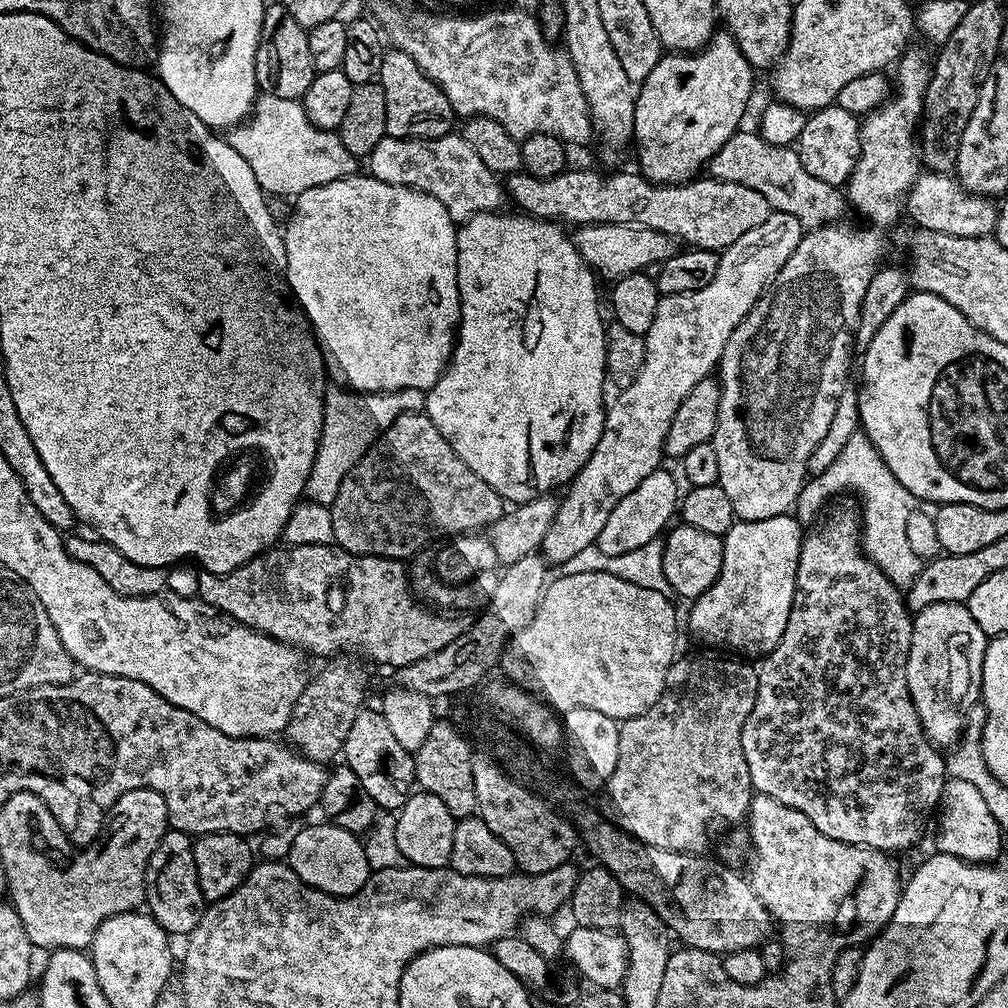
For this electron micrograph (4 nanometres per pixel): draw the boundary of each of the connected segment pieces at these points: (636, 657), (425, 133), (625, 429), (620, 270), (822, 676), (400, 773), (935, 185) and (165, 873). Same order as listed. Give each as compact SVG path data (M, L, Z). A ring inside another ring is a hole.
M587 572L586 574L570 574L569 576L557 575L544 589L544 597L540 600L540 605L532 621L526 626L522 626L522 630L518 630L518 634L514 634L508 639L508 644L500 655L499 671L504 671L508 675L505 677L511 683L525 688L533 696L540 697L557 713L563 714L575 708L581 708L582 710L599 710L601 714L606 714L617 722L634 718L638 714L650 710L650 706L654 706L654 702L658 702L658 694L662 694L666 674L678 655L678 649L676 649L676 608L667 600L668 598L663 592L634 586L634 582L626 582L614 574L606 574L605 572Z
M397 48L385 51L378 83L385 95L387 135L404 139L432 139L447 136L453 131L456 115L446 94L404 51Z
M773 212L762 226L746 230L738 242L719 253L718 270L702 290L661 296L658 314L654 314L654 323L644 337L646 358L642 370L638 370L638 378L634 378L628 388L619 389L617 396L620 397L607 405L598 446L594 446L580 473L567 485L564 500L562 496L557 503L556 517L546 530L542 545L542 555L549 565L570 562L574 554L595 544L614 506L618 506L642 478L661 467L666 433L670 431L670 421L678 406L682 406L682 398L686 398L702 378L713 375L730 334L738 322L750 314L778 270L786 266L805 231L794 214Z
M586 224L575 229L574 239L576 248L588 267L597 277L605 276L608 282L621 280L626 274L659 266L678 251L677 241L672 237L637 224Z
M848 504L831 508L811 525L813 528L809 532L807 529L803 533L800 541L796 589L794 602L790 606L790 618L786 622L786 630L782 630L778 646L774 646L774 650L759 661L758 694L754 698L754 710L750 710L746 726L742 726L742 750L746 754L746 766L750 766L753 789L759 795L774 798L782 802L782 806L790 806L806 814L806 818L810 818L810 822L814 822L814 826L818 826L818 830L826 834L826 838L834 838L847 844L867 844L880 852L897 854L896 852L914 847L923 838L924 831L928 828L928 819L931 821L939 809L940 795L946 781L946 760L941 749L924 733L918 710L914 708L914 702L910 698L910 686L906 682L906 662L910 654L912 616L905 597L896 583L870 557L864 555L861 513L857 509L855 512Z
M375 707L361 708L358 718L354 718L354 727L350 729L344 743L342 760L347 768L358 774L358 782L362 782L366 794L374 798L377 809L398 810L413 795L416 784L416 761L413 753L402 750L401 744L394 739L386 718Z
M921 171L915 182L908 187L902 208L916 228L958 234L958 238L990 236L996 231L997 205L989 197L970 194L959 180L943 172Z
M165 832L154 854L148 860L144 879L144 894L149 915L173 937L187 937L202 922L206 901L202 886L198 886L198 870L194 866L193 837L184 832Z

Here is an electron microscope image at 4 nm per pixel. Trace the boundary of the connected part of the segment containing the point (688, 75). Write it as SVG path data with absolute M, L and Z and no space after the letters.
M727 30L713 31L712 37L708 39L708 43L699 52L661 55L658 66L654 66L654 70L650 70L650 74L645 80L639 81L636 93L636 109L634 110L632 134L634 137L634 148L636 144L636 152L640 155L638 168L644 177L651 180L654 184L682 184L693 179L699 173L696 171L699 168L703 169L712 156L718 154L718 150L722 150L722 146L726 146L728 139L741 127L740 119L743 118L744 111L748 108L748 99L752 96L752 75L754 75L752 64L746 62L742 50L738 50L738 42L734 42L734 38Z

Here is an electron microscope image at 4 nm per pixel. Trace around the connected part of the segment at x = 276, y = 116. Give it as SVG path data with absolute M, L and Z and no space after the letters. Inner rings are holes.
M257 95L248 119L231 129L226 139L238 154L242 154L254 178L258 178L258 186L269 197L295 198L302 190L326 186L326 182L355 176L358 172L358 157L342 146L336 132L314 126L298 100Z

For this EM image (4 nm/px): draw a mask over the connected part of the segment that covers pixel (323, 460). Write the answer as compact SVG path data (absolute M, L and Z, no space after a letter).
M339 386L329 387L324 393L324 421L318 450L310 478L304 487L307 499L331 506L334 498L338 498L338 486L342 486L342 478L350 475L362 454L366 454L368 447L389 428L394 418L403 412L424 412L425 408L426 392L422 388L407 388L397 392L354 392Z

